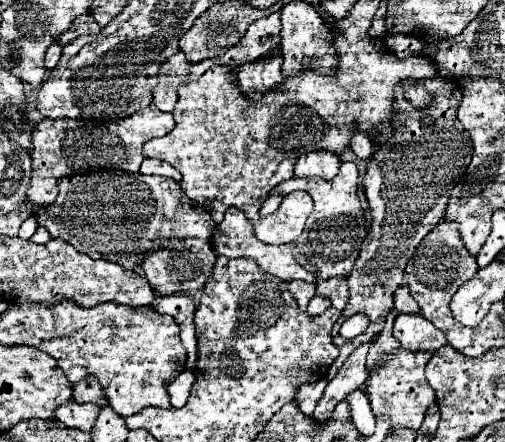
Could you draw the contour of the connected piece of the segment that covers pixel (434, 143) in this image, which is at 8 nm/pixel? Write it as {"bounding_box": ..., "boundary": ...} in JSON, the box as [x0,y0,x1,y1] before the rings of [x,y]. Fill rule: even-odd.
{"bounding_box":[326,75,472,381],"boundary":[[[438,75],[434,79],[422,81],[426,89],[432,91],[434,103],[426,109],[414,109],[404,97],[398,99],[398,89],[394,91],[394,123],[396,129],[386,141],[374,145],[374,153],[368,161],[368,169],[362,181],[370,215],[372,229],[362,243],[358,261],[348,277],[350,283],[350,301],[342,311],[340,321],[332,329],[334,343],[340,349],[340,357],[330,365],[326,379],[330,381],[340,365],[350,357],[350,353],[364,343],[370,343],[384,327],[384,319],[394,307],[394,291],[402,285],[404,267],[414,255],[418,243],[442,221],[446,205],[450,199],[450,189],[462,179],[472,159],[472,139],[470,133],[462,129],[462,123],[456,117],[458,105],[462,101],[462,91],[456,81],[446,81]],[[422,117],[432,117],[432,125],[424,125]],[[354,313],[364,313],[370,317],[370,325],[364,333],[354,339],[340,337],[340,325]]]}

